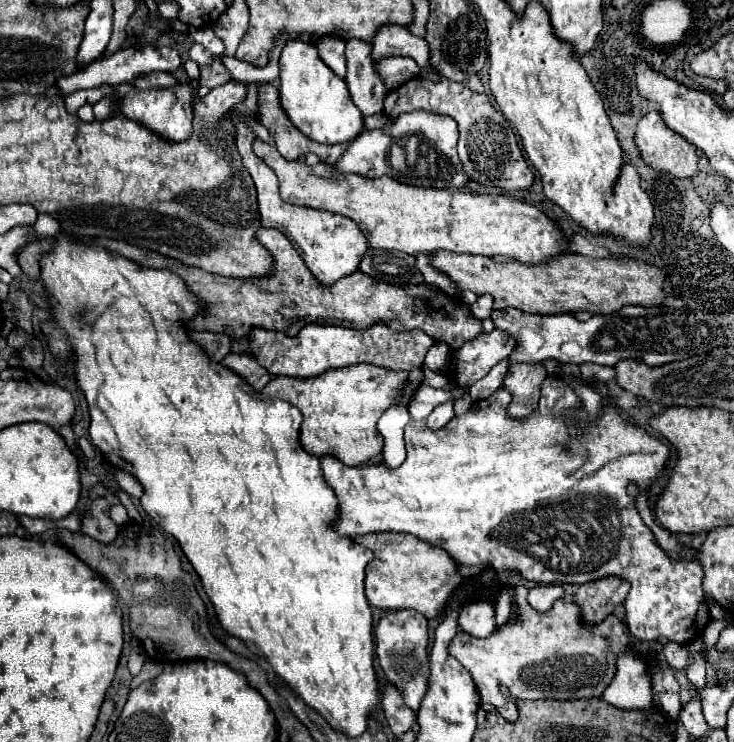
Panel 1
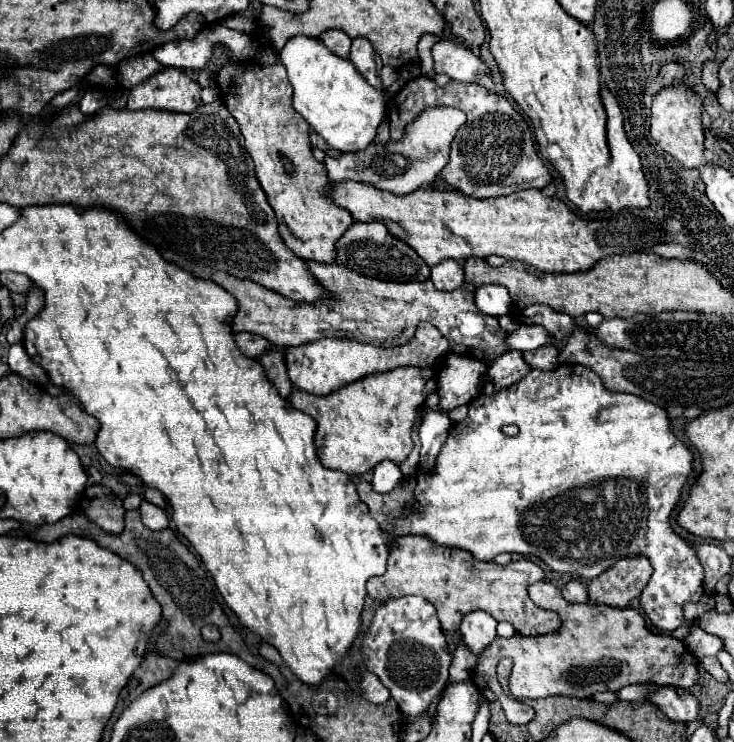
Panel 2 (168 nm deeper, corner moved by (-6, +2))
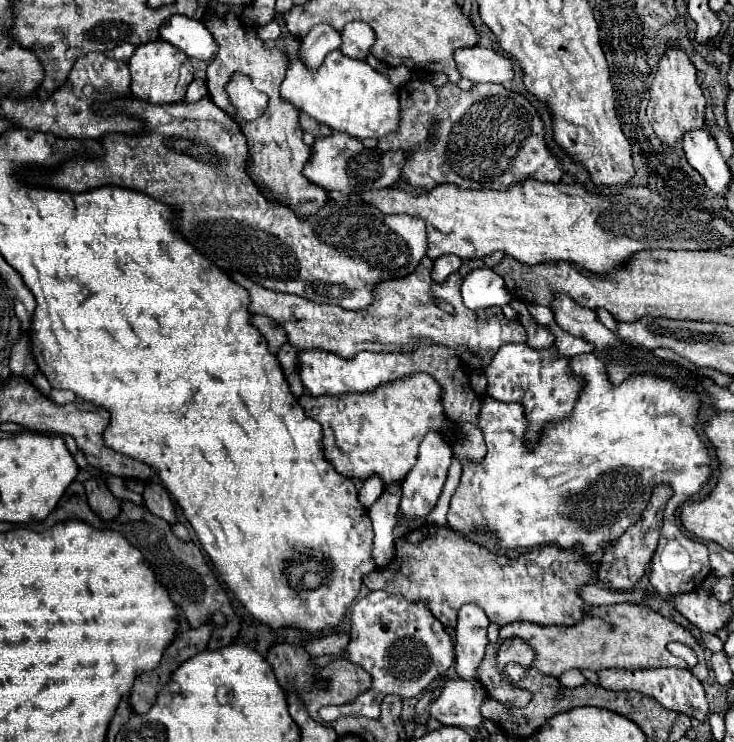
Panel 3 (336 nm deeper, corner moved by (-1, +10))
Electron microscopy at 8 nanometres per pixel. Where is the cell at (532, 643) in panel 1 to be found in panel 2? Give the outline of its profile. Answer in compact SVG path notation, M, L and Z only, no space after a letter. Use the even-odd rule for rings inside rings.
M549 581L533 583L529 587L533 603L543 609L559 613L563 625L555 635L523 637L513 635L509 639L497 637L479 659L473 673L473 681L489 701L499 701L509 723L531 721L531 709L519 699L539 699L549 695L569 695L577 699L589 699L597 691L619 691L633 683L657 683L675 687L693 687L699 679L699 663L683 641L655 633L647 629L643 615L637 609L613 609L601 605L571 605L563 599L561 591ZM501 657L513 659L513 689L511 699L499 687L495 667Z

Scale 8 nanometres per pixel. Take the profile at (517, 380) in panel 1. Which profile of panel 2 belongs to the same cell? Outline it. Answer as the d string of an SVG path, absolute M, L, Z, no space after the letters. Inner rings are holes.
M553 345L539 347L535 351L523 351L523 359L533 367L533 369L555 369L559 357L559 349Z

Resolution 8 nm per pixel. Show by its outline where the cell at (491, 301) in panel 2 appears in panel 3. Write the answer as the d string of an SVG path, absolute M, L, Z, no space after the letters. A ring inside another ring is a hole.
M476 269L462 283L462 299L468 309L488 309L508 305L512 295L492 269Z

